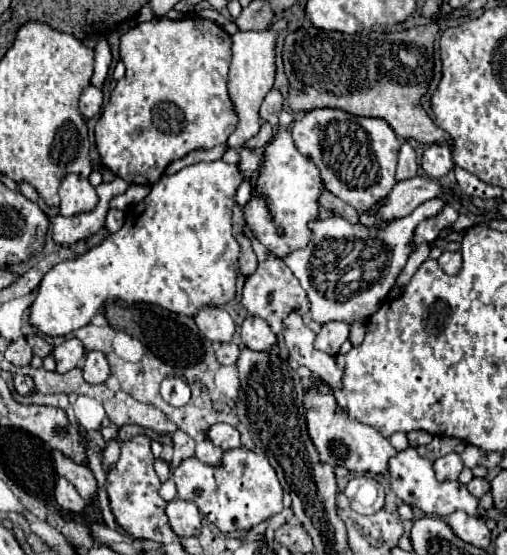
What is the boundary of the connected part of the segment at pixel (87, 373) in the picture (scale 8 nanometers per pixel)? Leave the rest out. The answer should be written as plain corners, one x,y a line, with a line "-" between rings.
88,351
84,357
84,367
82,367
84,379
88,383
104,383
106,377
110,375
110,365
100,351

